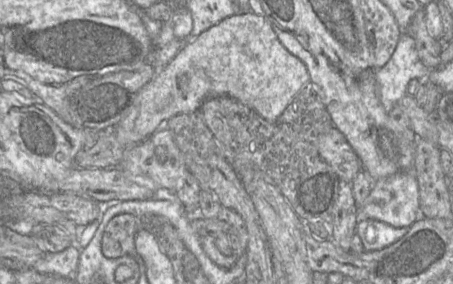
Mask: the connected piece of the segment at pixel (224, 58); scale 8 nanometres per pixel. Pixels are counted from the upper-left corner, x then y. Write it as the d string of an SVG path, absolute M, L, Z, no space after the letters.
M240 11L187 42L174 59L158 70L141 88L127 109L127 114L112 128L103 130L113 130L116 139L122 145L132 145L130 147L132 148L164 127L170 118L182 113L199 112L205 100L220 96L232 97L264 119L275 121L300 89L308 83L310 83L310 76L306 66L285 49L269 21L264 16L250 11Z

